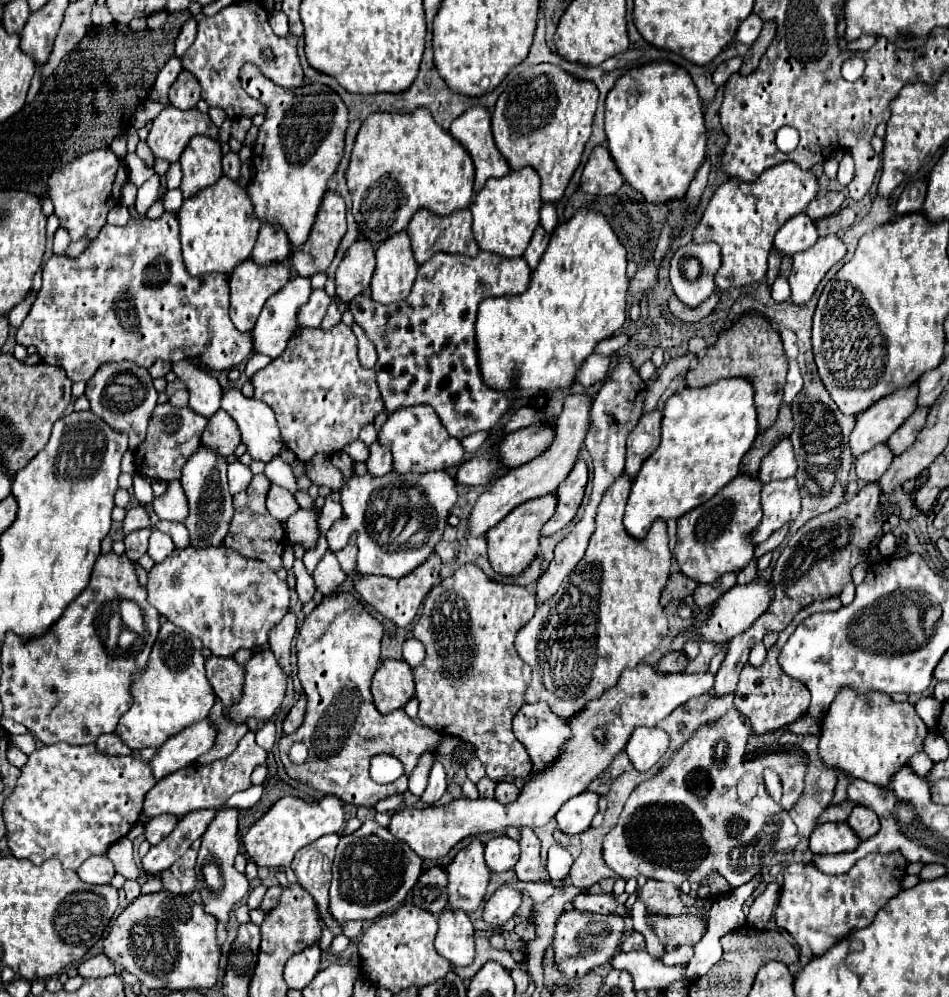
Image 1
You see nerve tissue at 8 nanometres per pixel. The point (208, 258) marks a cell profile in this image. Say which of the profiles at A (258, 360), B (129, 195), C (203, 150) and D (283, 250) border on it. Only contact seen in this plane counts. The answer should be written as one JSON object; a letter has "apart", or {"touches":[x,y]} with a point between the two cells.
{"A":"apart","B":"apart","C":{"touches":[203,188]},"D":{"touches":[255,240]}}

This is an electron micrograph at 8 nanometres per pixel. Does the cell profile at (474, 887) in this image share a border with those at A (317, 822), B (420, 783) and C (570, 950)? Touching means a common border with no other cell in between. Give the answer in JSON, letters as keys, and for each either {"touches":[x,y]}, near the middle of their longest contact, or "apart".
{"A":"apart","B":"apart","C":"apart"}

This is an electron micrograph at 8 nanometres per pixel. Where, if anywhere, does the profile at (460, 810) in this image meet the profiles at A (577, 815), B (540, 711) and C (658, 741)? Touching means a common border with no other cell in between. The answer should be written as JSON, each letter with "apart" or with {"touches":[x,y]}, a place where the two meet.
{"A":{"touches":[568,799]},"B":{"touches":[558,749]},"C":{"touches":[634,729]}}

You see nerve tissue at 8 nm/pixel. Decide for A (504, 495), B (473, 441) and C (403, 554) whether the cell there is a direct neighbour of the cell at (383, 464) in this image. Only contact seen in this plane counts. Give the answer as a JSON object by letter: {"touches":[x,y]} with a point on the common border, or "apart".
{"A":"apart","B":"apart","C":{"touches":[378,476]}}

